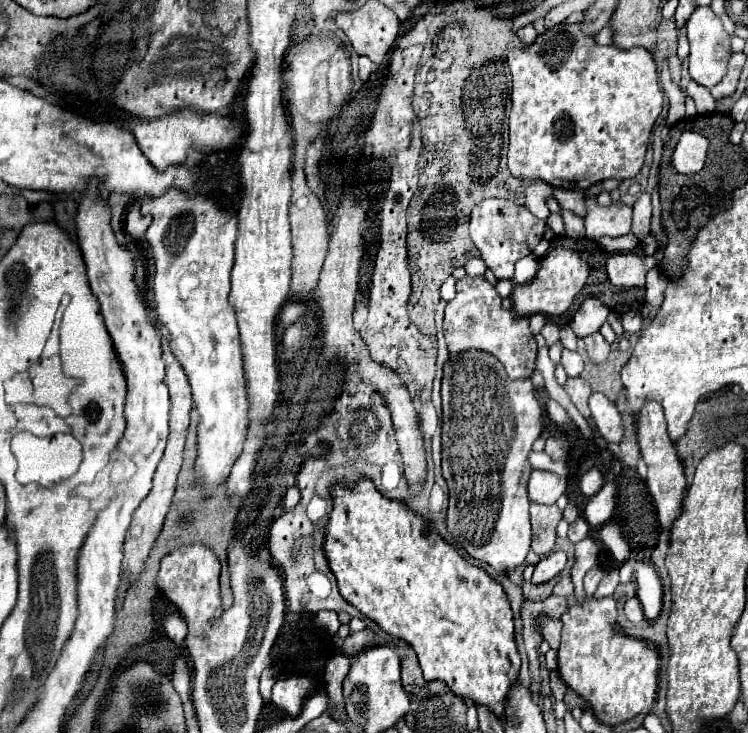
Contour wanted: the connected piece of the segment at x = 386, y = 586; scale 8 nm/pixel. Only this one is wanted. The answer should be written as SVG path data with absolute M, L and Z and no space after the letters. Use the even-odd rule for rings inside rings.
M360 477L352 487L330 487L334 509L326 525L324 555L338 581L340 595L366 617L376 621L386 633L404 639L418 653L424 679L444 681L456 695L486 705L498 717L504 715L508 689L518 677L520 655L514 643L514 623L510 601L498 581L484 569L470 565L454 545L446 543L434 525L416 515L404 501L380 495L370 477Z

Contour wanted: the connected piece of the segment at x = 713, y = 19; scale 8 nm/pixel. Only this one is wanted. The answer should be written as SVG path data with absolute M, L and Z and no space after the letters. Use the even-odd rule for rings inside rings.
M700 7L692 13L688 19L688 39L690 39L690 77L704 85L706 89L712 89L722 81L722 77L728 73L728 61L730 61L730 35L726 33L720 17L714 15L710 7Z

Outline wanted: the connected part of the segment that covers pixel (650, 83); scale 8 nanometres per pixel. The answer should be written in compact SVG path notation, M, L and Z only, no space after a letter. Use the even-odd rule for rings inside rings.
M580 23L574 25L558 25L554 29L548 29L546 33L538 35L538 39L522 49L514 49L508 55L508 65L512 71L512 115L510 115L510 149L508 149L508 167L514 177L518 179L542 179L552 187L562 187L562 189L572 189L572 191L584 191L592 187L594 183L600 183L604 179L630 179L634 177L642 165L644 165L644 155L648 149L648 137L650 131L662 111L664 105L664 95L662 87L658 83L658 71L654 65L654 57L650 51L642 47L632 47L628 51L618 49L614 45L602 47L594 43L592 35L584 35Z

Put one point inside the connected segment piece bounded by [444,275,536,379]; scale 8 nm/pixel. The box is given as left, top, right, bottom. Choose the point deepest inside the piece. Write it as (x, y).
(474, 319)

